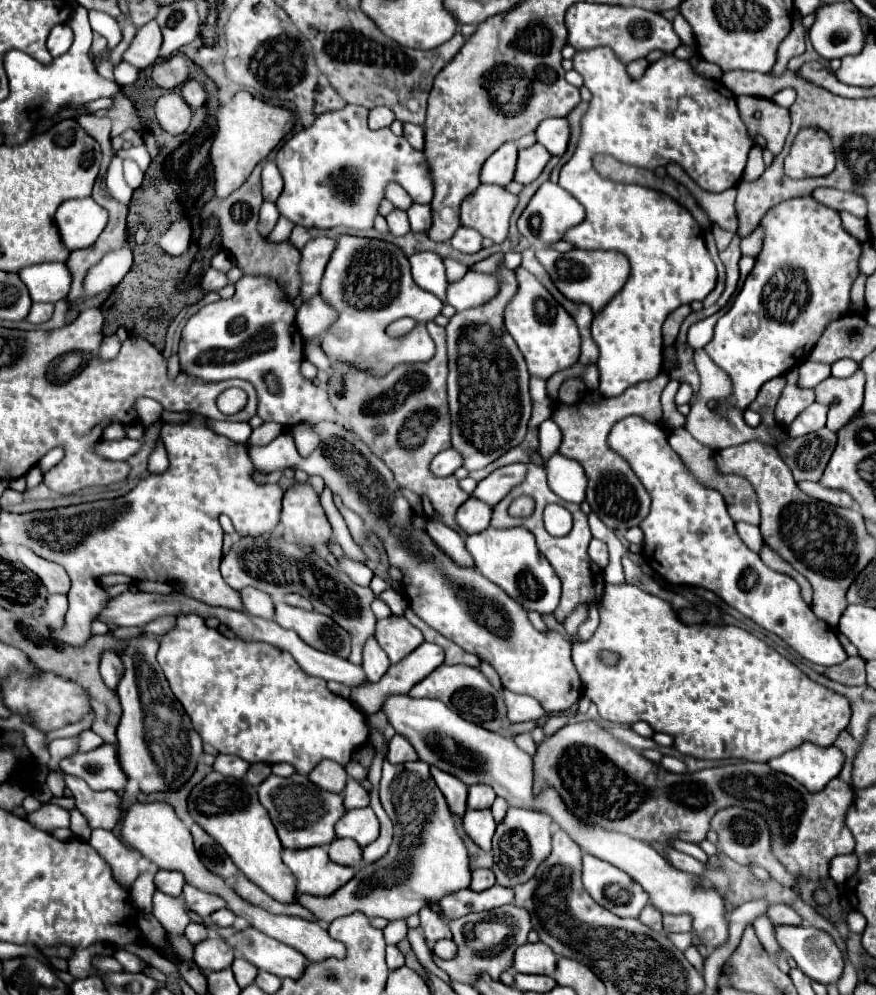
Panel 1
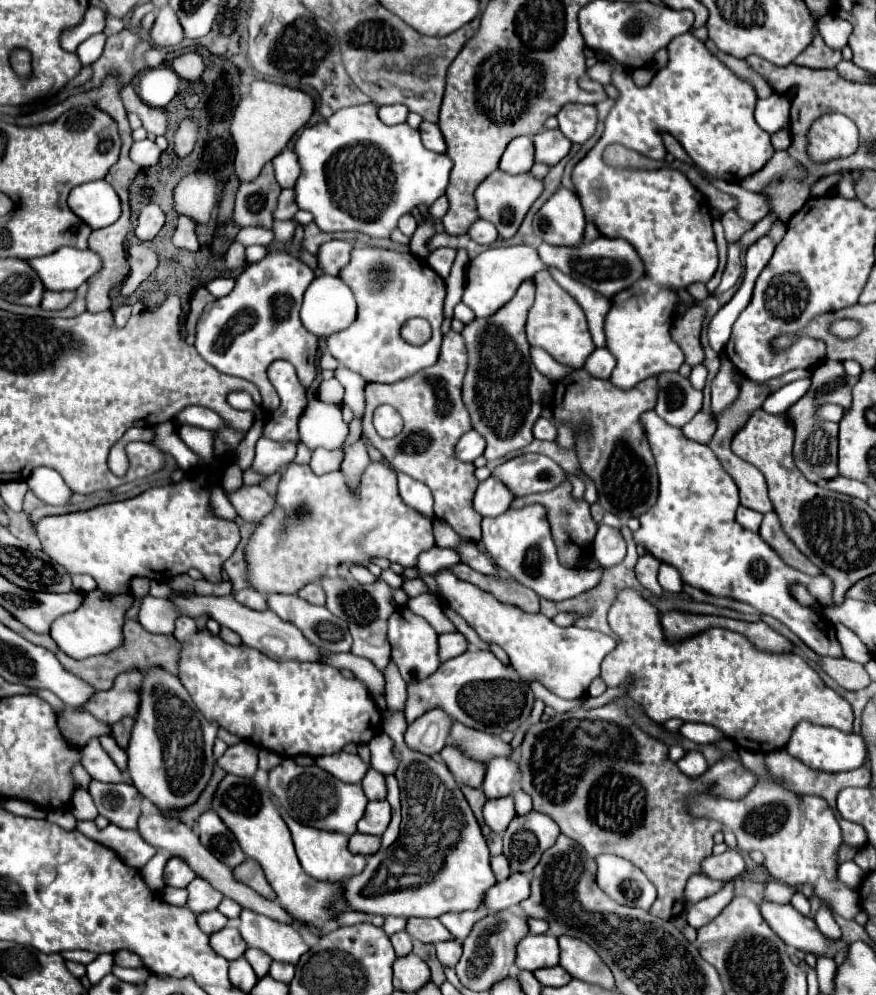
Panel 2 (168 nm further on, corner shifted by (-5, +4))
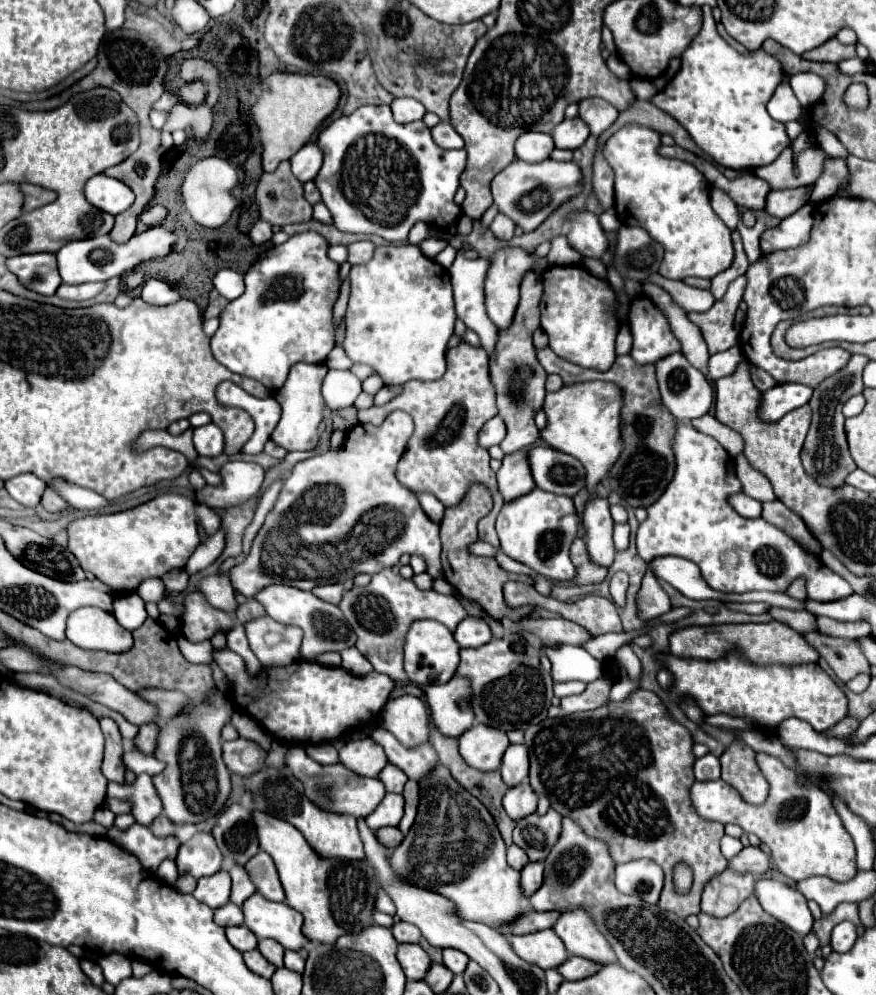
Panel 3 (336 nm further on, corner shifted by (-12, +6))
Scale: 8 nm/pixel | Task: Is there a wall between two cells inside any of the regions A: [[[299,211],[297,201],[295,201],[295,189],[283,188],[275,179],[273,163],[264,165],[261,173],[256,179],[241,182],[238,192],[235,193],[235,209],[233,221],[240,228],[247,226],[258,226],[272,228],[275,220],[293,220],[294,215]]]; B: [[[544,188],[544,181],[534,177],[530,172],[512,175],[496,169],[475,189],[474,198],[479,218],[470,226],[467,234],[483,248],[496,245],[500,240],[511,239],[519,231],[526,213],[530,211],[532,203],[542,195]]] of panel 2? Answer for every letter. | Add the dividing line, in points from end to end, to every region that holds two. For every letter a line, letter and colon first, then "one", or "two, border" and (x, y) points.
A: two, border (283, 188), (278, 194), (277, 205), (272, 213), (274, 220)
B: two, border (479, 218), (488, 220), (495, 227), (500, 239)

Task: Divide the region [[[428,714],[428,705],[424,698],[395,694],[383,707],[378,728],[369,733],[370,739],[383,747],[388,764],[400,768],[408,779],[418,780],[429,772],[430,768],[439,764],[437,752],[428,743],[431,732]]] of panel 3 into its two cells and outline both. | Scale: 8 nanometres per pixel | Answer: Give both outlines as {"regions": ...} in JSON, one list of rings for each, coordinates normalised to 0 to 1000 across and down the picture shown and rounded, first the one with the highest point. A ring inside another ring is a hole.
{"regions":[[[[449,698],[437,711],[432,729],[446,736],[463,751],[489,746],[492,736],[489,709],[484,702]]],[[[434,730],[421,740],[427,747],[437,751],[443,768],[457,772],[466,783],[477,784],[491,772],[501,768],[499,756],[489,746],[463,751],[446,736]]]]}

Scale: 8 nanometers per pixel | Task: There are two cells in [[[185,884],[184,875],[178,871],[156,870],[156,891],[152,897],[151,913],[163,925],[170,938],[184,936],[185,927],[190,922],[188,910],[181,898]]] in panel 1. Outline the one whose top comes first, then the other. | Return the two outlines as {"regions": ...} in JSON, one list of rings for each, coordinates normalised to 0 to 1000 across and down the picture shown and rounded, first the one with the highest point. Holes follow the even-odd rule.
{"regions":[[[[178,874],[176,880],[178,894],[185,895],[194,902],[205,903],[211,888],[210,879],[203,875]]],[[[176,895],[172,918],[186,930],[192,942],[210,941],[211,932],[217,927],[213,916],[209,903],[197,903],[185,895]]]]}

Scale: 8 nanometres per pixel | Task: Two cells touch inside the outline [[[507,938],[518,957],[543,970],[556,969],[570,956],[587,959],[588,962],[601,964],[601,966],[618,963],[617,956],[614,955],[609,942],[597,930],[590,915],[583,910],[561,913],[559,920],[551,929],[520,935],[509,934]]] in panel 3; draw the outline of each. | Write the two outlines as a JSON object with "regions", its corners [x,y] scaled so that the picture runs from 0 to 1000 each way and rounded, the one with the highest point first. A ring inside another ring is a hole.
{"regions":[[[[666,915],[643,917],[630,933],[645,949],[648,960],[670,964],[671,967],[686,971],[705,968],[695,947],[682,935],[670,917]]],[[[631,933],[603,939],[581,939],[579,943],[591,962],[620,975],[635,974],[651,962]]]]}

